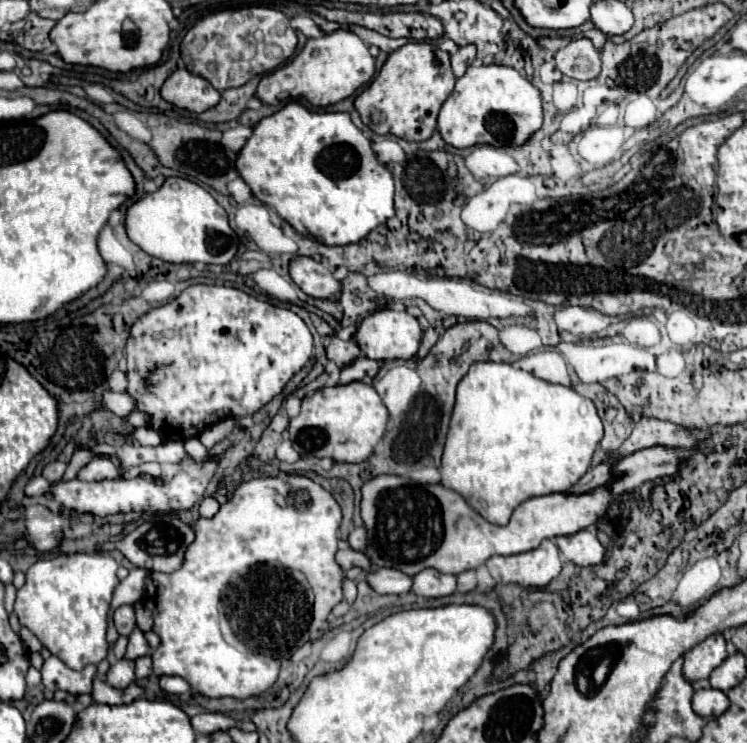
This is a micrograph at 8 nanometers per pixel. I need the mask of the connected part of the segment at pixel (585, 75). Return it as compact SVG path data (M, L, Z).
M588 38L572 40L554 54L558 70L574 80L592 80L600 74L600 52Z

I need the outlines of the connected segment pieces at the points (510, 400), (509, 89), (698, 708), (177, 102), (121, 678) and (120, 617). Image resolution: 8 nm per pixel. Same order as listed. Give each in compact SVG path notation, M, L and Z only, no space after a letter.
M476 362L460 380L448 438L442 454L442 486L462 494L490 524L504 526L514 508L532 496L566 492L590 468L592 454L602 440L602 420L594 402L576 394L572 388L536 378L530 372L516 370L510 364Z
M488 64L488 66L470 66L462 78L456 80L454 92L442 104L438 114L438 132L442 140L454 148L470 148L476 144L490 146L520 146L528 136L542 126L542 100L540 92L514 68Z
M708 688L708 690L698 690L694 694L692 706L694 706L694 712L702 718L718 718L728 710L730 702L722 690Z
M184 68L168 76L164 86L160 88L160 96L166 102L190 112L204 112L216 106L220 100L220 92L210 82L190 74Z
M126 658L118 660L116 664L112 664L110 670L108 670L108 676L106 676L106 682L108 682L112 688L118 688L118 690L128 688L134 680L136 680L134 662L132 662L132 660L126 660Z
M124 604L114 610L114 626L116 626L118 634L122 634L122 636L132 634L132 630L136 626L136 618L134 618L134 608L130 604Z

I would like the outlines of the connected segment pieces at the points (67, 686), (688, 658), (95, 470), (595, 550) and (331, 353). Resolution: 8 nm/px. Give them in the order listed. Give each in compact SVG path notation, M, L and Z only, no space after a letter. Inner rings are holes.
M50 656L42 666L42 684L52 692L56 690L64 690L72 694L90 692L94 678L96 678L96 666L86 666L84 670L76 672L76 670L70 670L56 656Z
M712 634L704 642L696 644L692 650L688 650L684 654L684 666L682 666L684 678L688 682L696 682L696 680L708 678L710 672L720 662L724 662L724 658L728 656L724 646L726 646L724 638L720 634Z
M94 458L84 466L84 470L78 472L80 480L106 480L106 478L116 478L118 470L110 462L110 458Z
M580 530L574 536L558 536L556 544L564 560L574 562L576 566L596 566L604 558L604 548L590 530Z
M330 338L328 346L326 346L326 356L328 360L332 360L338 368L344 368L348 364L352 364L358 356L360 356L360 348L356 346L356 342L348 340L340 340L340 338Z

